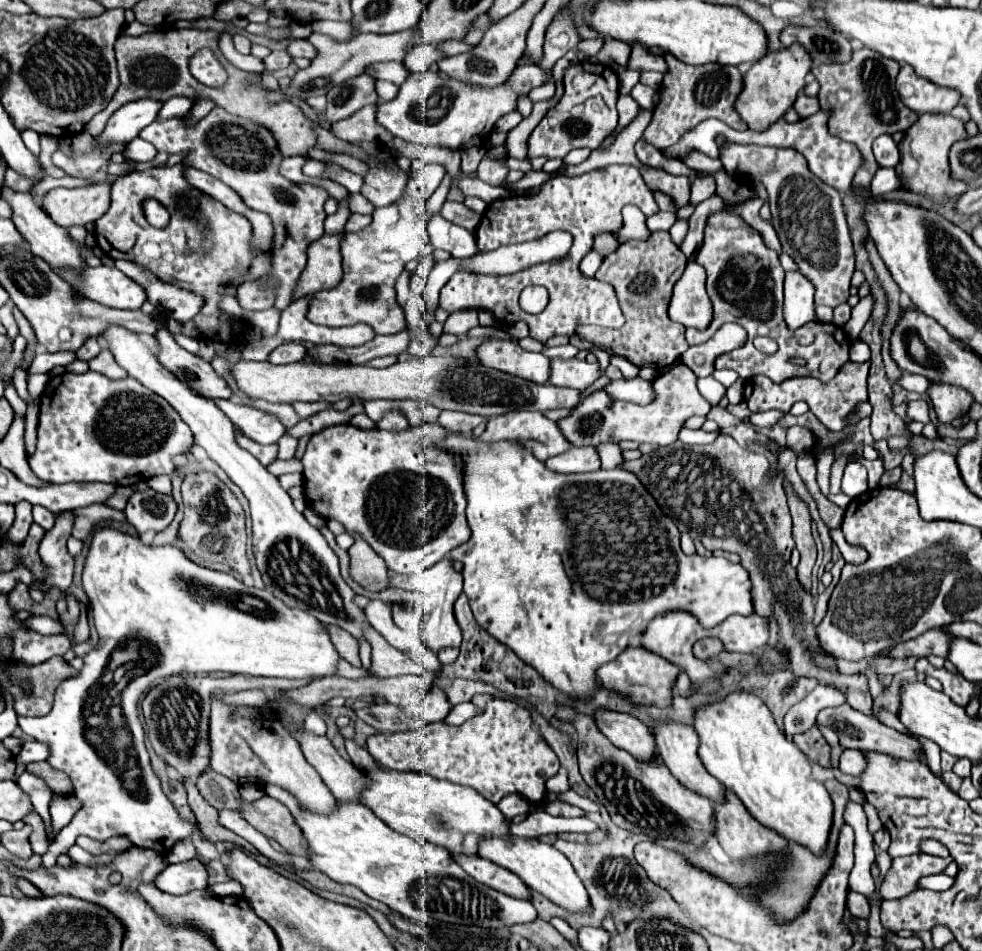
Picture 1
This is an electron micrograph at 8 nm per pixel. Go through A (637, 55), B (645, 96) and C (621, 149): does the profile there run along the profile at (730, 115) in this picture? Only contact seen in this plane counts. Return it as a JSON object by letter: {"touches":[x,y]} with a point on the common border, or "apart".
{"A":{"touches":[665,63]},"B":{"touches":[656,101]},"C":{"touches":[647,124]}}

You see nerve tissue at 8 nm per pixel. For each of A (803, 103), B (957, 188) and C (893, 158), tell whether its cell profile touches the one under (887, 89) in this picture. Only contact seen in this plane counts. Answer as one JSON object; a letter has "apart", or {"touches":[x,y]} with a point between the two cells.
{"A":{"touches":[818,103]},"B":{"touches":[913,124]},"C":{"touches":[872,147]}}

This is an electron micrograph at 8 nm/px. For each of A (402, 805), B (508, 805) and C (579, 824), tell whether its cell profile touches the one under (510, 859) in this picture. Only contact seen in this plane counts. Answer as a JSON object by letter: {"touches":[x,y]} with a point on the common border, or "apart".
{"A":{"touches":[491,838]},"B":"apart","C":{"touches":[524,837]}}

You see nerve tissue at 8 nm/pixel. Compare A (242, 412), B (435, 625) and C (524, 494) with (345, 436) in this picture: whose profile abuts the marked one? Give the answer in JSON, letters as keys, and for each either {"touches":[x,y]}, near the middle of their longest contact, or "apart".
{"A":"apart","B":{"touches":[437,562]},"C":{"touches":[463,489]}}

